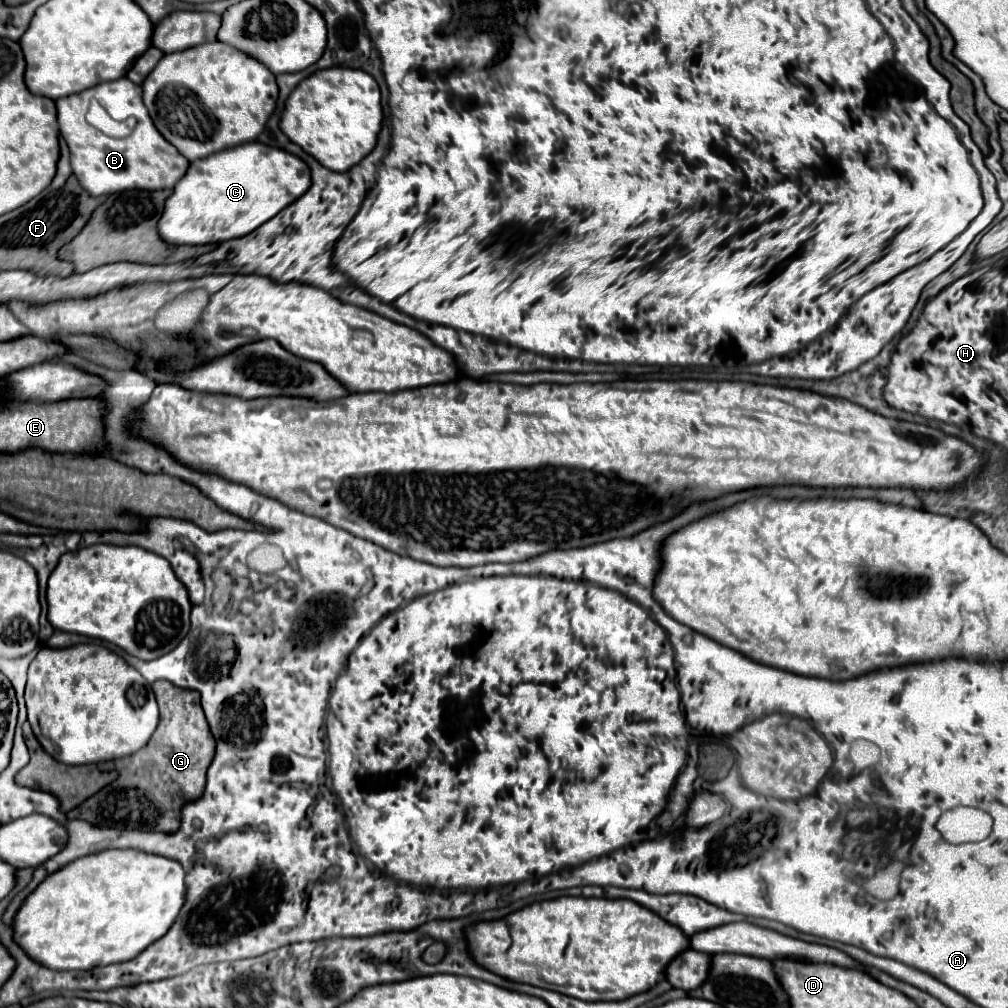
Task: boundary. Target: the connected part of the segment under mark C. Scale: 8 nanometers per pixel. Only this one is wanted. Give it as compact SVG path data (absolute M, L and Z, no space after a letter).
M248 142L216 152L204 160L194 160L186 176L176 184L164 206L160 236L168 244L220 244L242 238L298 200L310 184L308 164L276 146Z

